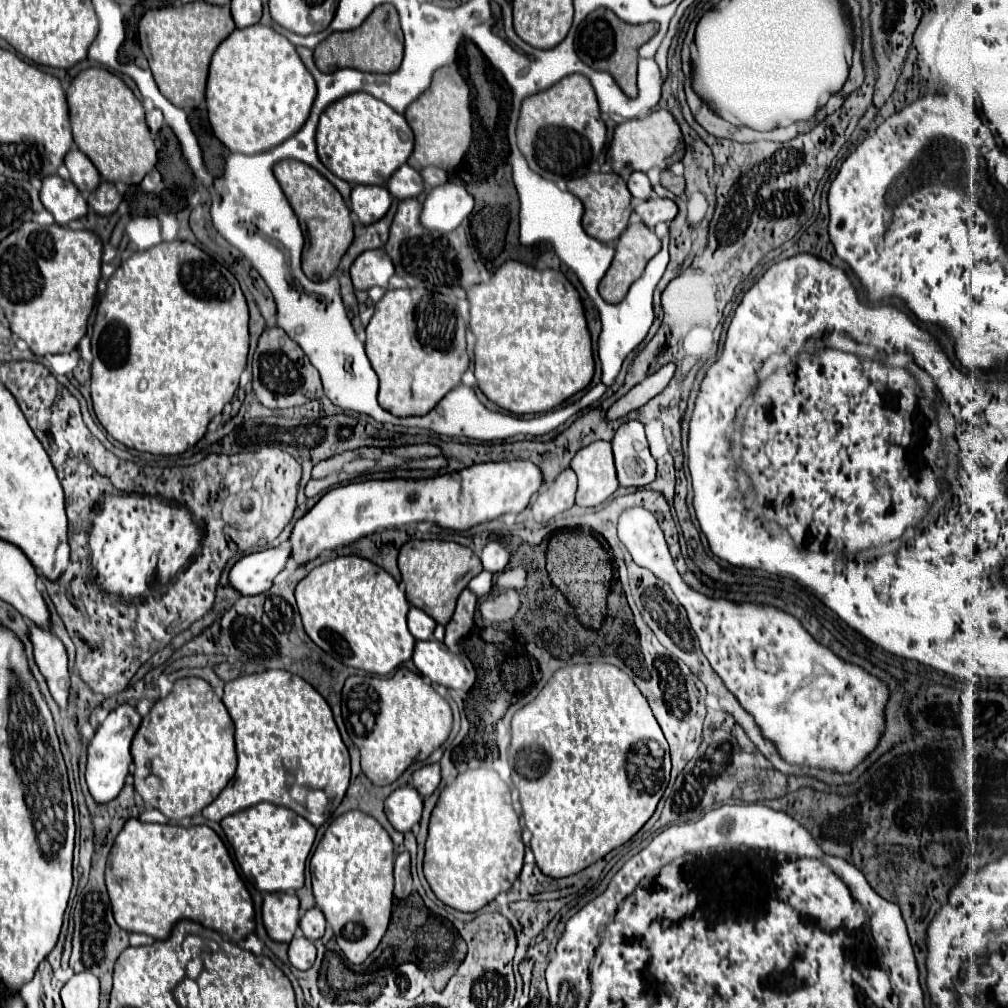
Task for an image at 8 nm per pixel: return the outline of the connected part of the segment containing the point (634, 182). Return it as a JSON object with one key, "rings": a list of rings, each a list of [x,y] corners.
{"rings":[[[635,171],[635,173],[629,177],[627,187],[629,187],[631,195],[637,197],[637,199],[649,199],[649,197],[651,197],[651,183],[649,183],[649,179],[647,179],[645,173]]]}

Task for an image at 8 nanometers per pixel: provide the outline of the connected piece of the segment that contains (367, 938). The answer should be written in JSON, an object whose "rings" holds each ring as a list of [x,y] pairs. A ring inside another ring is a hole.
{"rings":[[[349,811],[333,819],[319,841],[309,869],[313,877],[313,895],[327,923],[333,927],[337,945],[351,963],[361,963],[377,949],[387,931],[393,901],[393,841],[389,833],[367,813]],[[357,923],[365,929],[361,939],[345,939],[343,927]]]}

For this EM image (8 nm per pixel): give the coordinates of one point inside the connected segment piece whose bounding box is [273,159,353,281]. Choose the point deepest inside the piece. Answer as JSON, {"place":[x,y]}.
{"place":[319,207]}

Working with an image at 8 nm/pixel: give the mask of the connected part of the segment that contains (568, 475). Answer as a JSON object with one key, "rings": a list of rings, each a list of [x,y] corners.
{"rings":[[[565,469],[561,471],[561,475],[557,475],[557,479],[541,489],[531,505],[533,517],[535,521],[549,521],[551,517],[571,509],[575,505],[575,491],[577,491],[577,477],[573,473],[573,469]]]}

